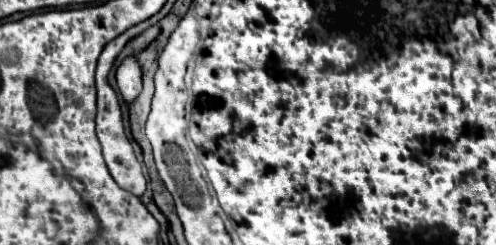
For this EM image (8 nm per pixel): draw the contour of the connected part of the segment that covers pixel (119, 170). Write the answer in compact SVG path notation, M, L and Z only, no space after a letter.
M134 25L130 31L122 33L122 35L116 37L114 41L110 41L110 43L104 47L104 51L102 51L100 59L98 59L98 69L96 69L96 89L98 89L96 135L98 135L98 139L100 139L102 155L104 155L104 161L106 161L108 169L110 169L110 175L114 177L114 181L116 181L122 189L126 189L126 191L130 191L130 193L134 193L134 195L140 197L140 195L146 191L146 177L144 177L142 165L138 163L138 159L136 159L136 155L134 155L134 149L132 149L132 145L130 145L130 141L128 141L128 137L126 137L124 123L122 123L122 111L120 111L120 103L118 103L118 95L116 95L116 91L114 91L114 89L108 85L108 81L106 81L106 77L108 77L108 73L110 73L116 57L120 55L120 51L124 49L124 45L126 45L132 37L136 37L136 35L140 35L138 25Z

